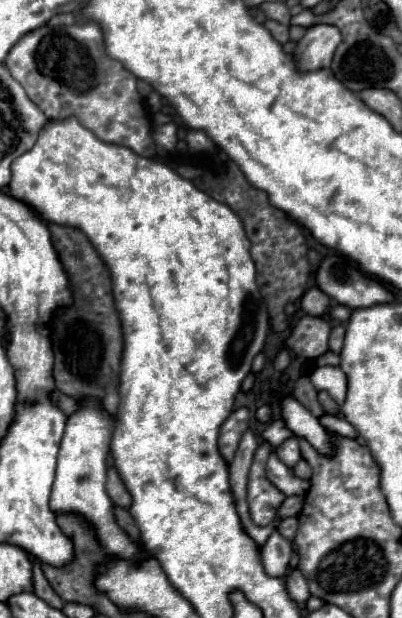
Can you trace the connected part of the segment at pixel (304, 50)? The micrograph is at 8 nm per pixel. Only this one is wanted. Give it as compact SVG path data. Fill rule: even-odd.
M315 23L307 29L305 37L297 43L295 59L301 71L315 71L331 65L333 53L341 43L343 35L335 25Z

